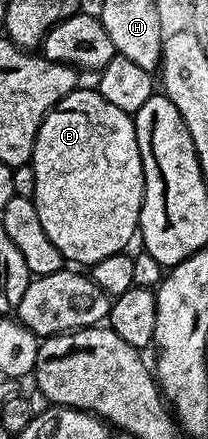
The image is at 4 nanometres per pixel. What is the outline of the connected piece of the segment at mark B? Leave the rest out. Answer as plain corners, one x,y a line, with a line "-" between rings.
79,88
74,90
68,96
64,96
64,100
60,100
60,104
56,104
49,110
36,132
34,151
28,164
36,174
33,199
36,216
40,220
40,228
44,228
44,236
48,236
48,240
56,248
56,252
60,252
60,256
67,263
76,264
72,262
79,262
80,265
86,266
86,268
93,268
100,260
108,260
108,256
116,256
123,253
127,249
126,245
133,238
135,241
138,234
140,208
144,200
144,168
140,160
140,148
136,144
134,119
128,112
116,108
116,104
108,104
108,100
104,100
104,96
100,96
97,89
90,88
90,90
85,90
85,88

